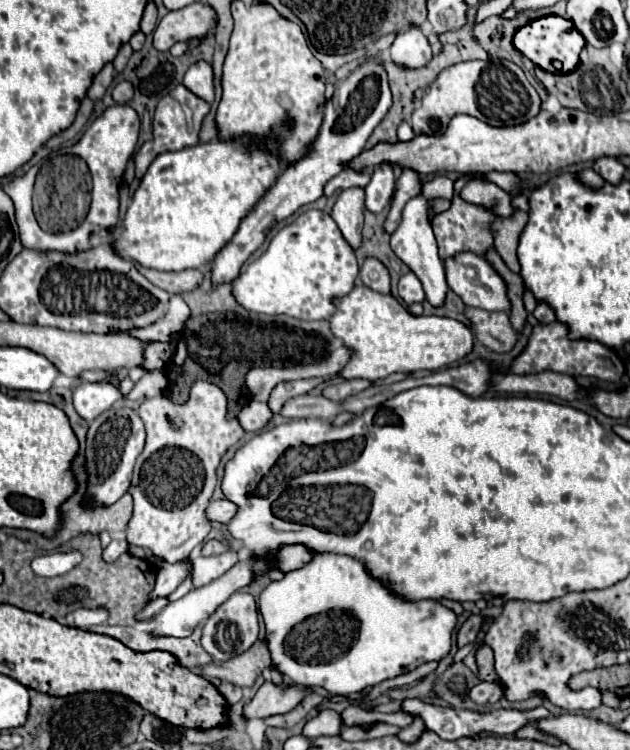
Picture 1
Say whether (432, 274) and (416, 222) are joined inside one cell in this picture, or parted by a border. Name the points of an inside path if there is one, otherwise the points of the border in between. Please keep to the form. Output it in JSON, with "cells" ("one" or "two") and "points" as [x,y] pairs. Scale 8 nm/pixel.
{"cells":"one","points":[[425,247]]}

